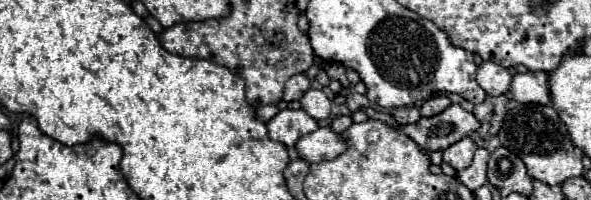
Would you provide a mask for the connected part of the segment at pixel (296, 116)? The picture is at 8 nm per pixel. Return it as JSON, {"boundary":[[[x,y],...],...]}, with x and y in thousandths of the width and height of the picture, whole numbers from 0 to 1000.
{"boundary":[[[475,550],[465,590],[452,610],[455,690],[482,730],[499,730],[503,700],[516,670],[526,670],[540,640],[536,600],[526,590],[516,550]]]}

